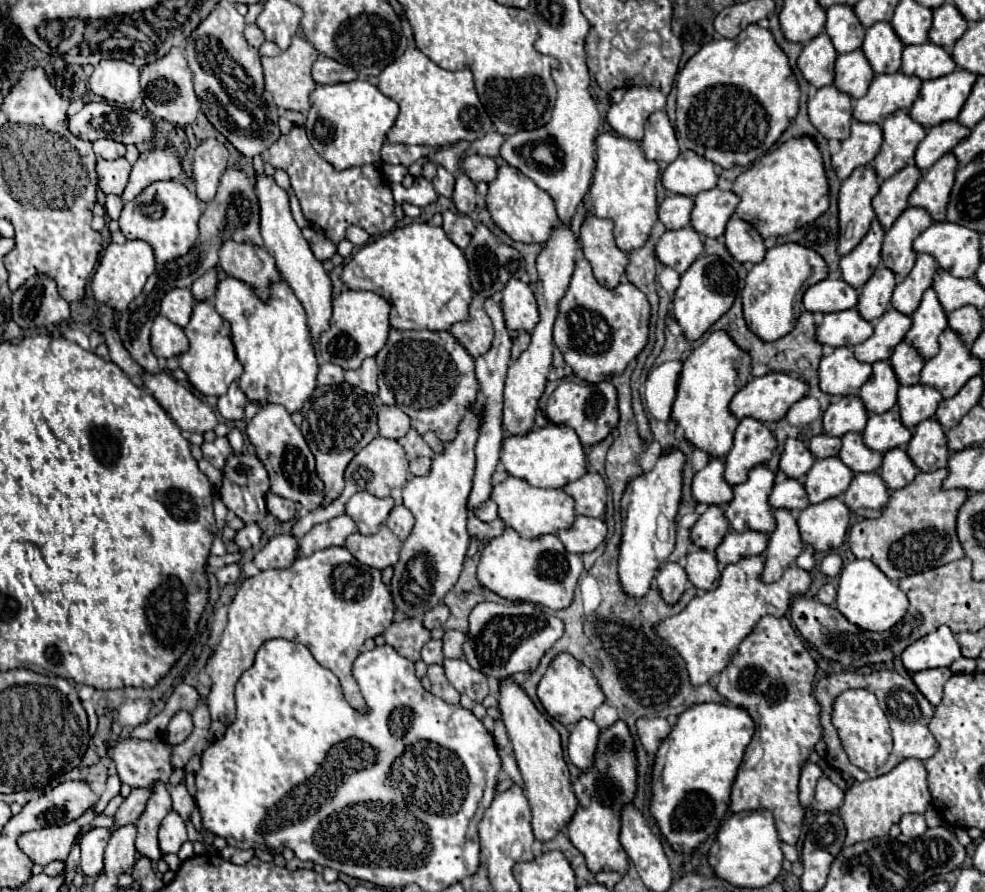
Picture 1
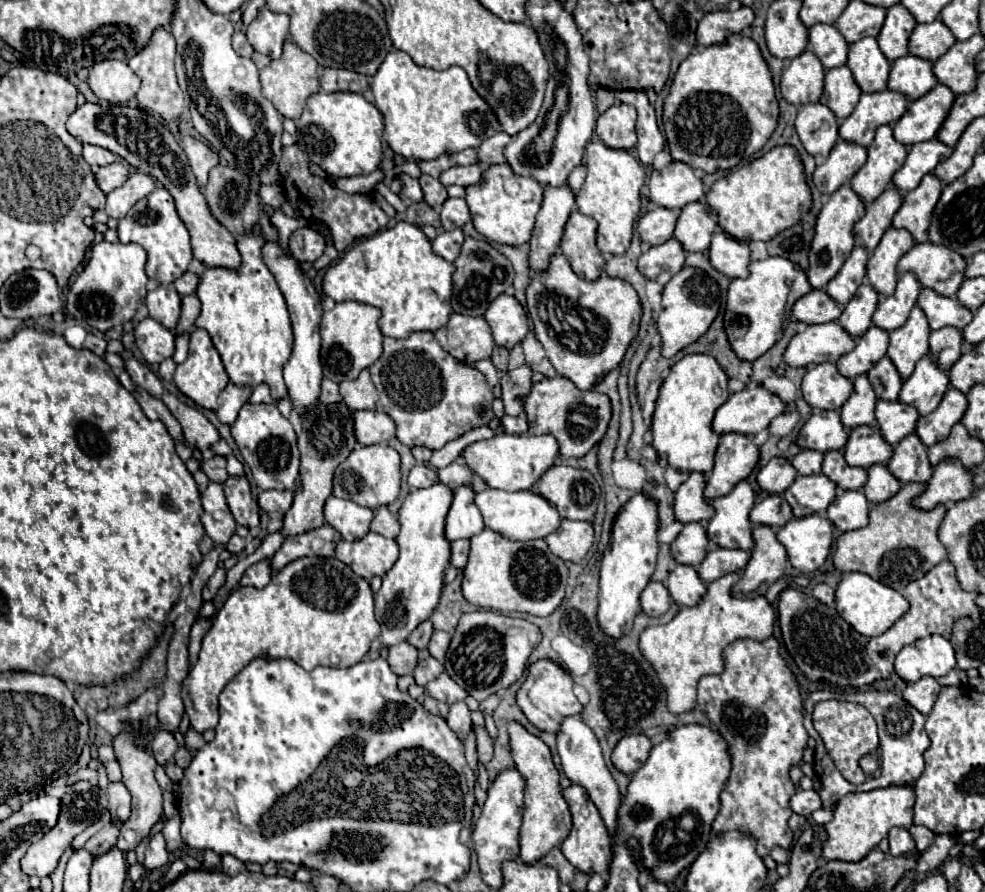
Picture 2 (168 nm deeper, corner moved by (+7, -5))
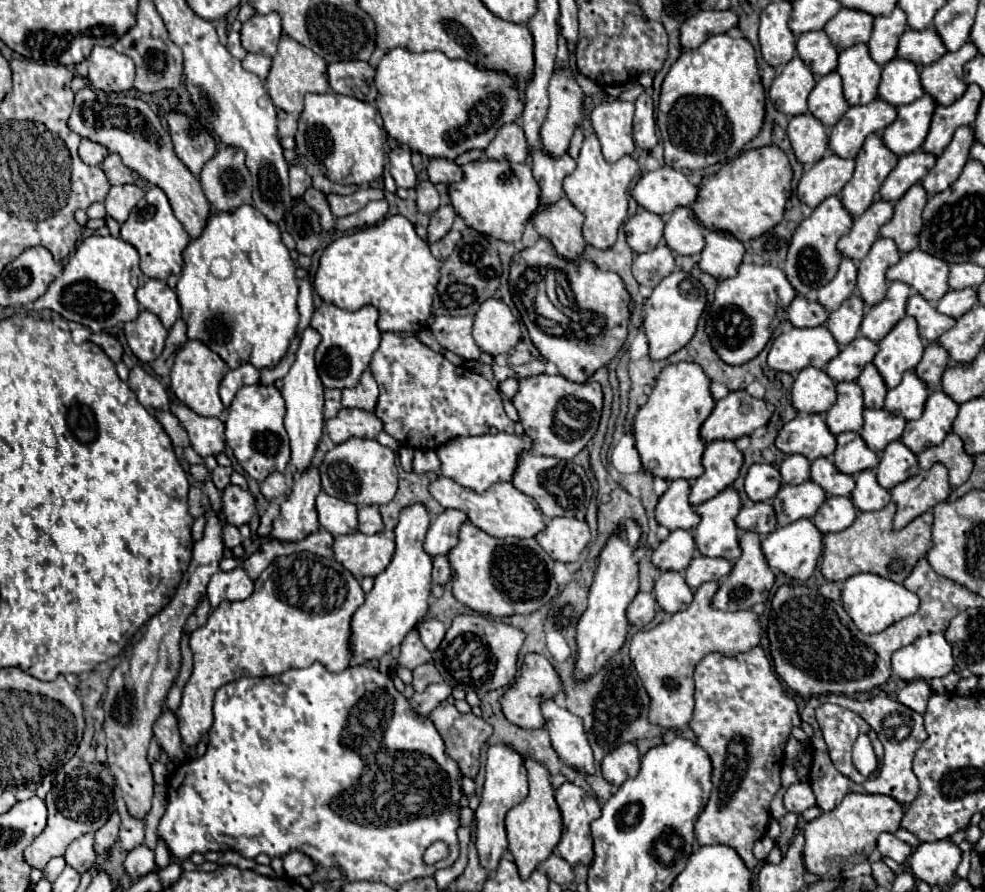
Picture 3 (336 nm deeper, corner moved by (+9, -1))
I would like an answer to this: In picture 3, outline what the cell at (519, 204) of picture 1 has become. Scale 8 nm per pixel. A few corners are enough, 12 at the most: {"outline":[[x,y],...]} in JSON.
{"outline":[[469,162],[449,198],[467,226],[517,242],[539,208],[527,164]]}

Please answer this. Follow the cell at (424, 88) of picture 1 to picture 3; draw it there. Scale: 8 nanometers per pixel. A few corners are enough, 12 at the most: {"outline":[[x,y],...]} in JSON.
{"outline":[[443,52],[375,70],[387,134],[429,158],[485,150],[523,112],[509,76]]}

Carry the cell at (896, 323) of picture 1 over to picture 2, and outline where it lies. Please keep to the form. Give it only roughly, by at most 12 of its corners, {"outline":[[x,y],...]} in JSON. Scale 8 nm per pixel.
{"outline":[[871,326],[853,352],[837,360],[841,376],[867,374],[889,348],[889,334]]}

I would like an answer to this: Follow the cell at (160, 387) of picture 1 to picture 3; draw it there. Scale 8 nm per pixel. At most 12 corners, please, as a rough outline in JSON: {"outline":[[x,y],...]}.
{"outline":[[185,404],[171,412],[199,456],[225,450],[219,418],[199,416]]}

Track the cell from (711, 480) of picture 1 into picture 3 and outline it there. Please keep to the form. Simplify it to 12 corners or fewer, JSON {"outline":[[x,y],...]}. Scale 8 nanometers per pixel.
{"outline":[[673,480],[659,498],[655,518],[669,530],[699,524],[687,480]]}

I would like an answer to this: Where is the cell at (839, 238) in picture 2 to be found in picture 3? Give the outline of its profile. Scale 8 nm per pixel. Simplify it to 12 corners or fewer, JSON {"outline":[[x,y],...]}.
{"outline":[[829,196],[797,226],[785,274],[805,298],[837,274],[853,216]]}

